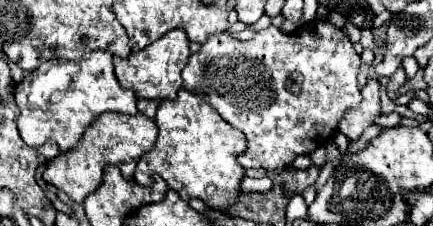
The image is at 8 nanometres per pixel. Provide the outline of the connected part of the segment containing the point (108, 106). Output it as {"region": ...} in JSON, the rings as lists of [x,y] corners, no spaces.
{"region":[[[96,50],[92,52],[86,60],[52,60],[50,66],[40,66],[34,72],[28,74],[30,78],[24,78],[22,82],[16,84],[16,104],[20,108],[18,114],[18,132],[20,138],[28,144],[28,146],[42,146],[44,142],[54,140],[60,150],[70,150],[76,148],[76,144],[80,142],[84,128],[88,128],[96,116],[100,116],[102,112],[122,112],[122,114],[136,114],[136,94],[132,90],[126,90],[118,84],[116,76],[114,76],[114,66],[112,66],[112,54],[104,52],[104,50]]]}

